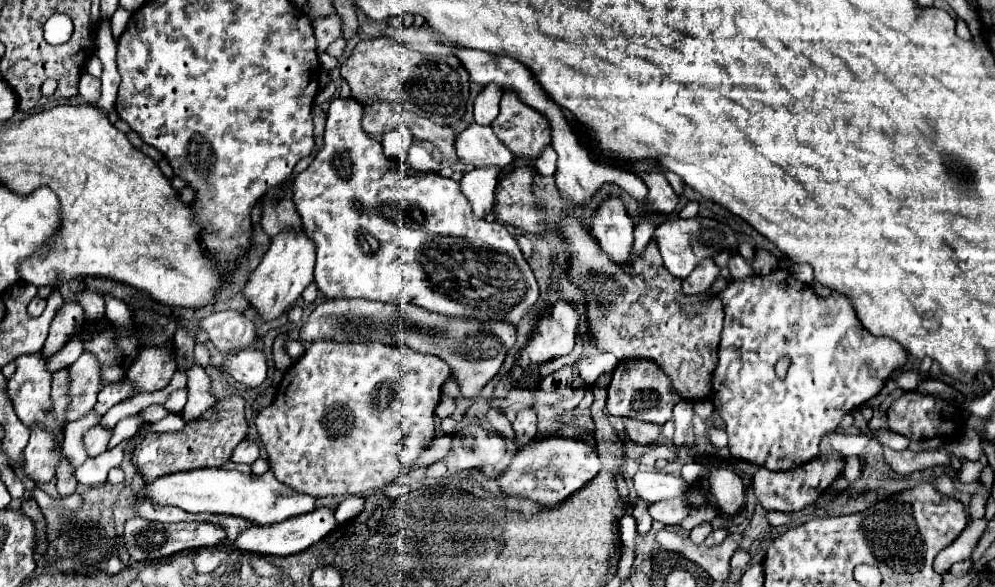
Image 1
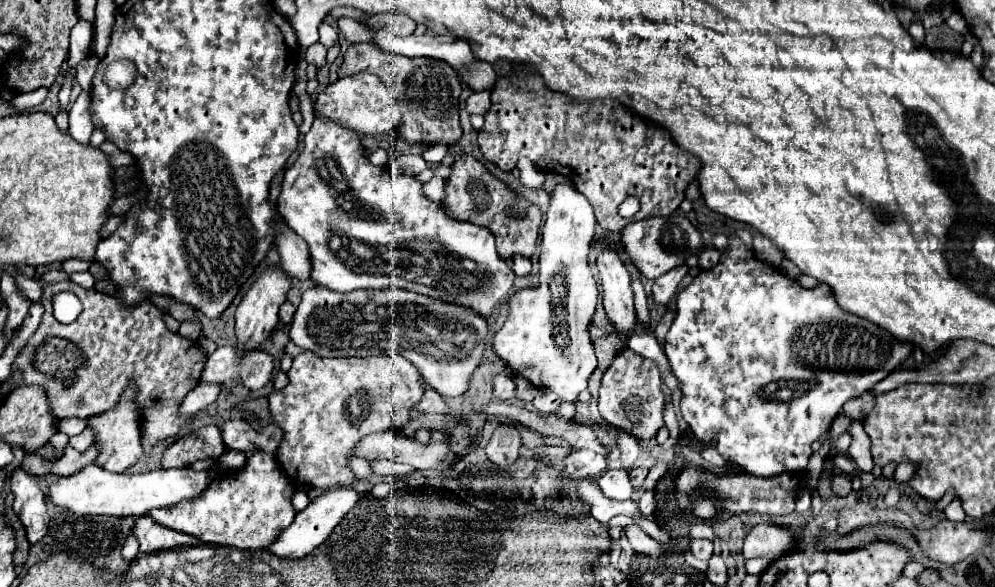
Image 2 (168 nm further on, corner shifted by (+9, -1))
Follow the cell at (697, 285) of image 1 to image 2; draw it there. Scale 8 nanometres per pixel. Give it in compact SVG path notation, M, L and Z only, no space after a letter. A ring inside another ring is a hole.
M681 266L681 268L675 268L673 272L667 272L665 276L657 278L655 280L655 286L653 286L653 300L657 304L667 304L669 300L675 298L677 294L677 286L681 284L681 280L689 274L689 266Z

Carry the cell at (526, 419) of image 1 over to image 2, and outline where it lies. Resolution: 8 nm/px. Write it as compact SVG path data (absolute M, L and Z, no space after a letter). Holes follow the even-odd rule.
M501 424L489 444L487 444L487 456L493 464L507 466L513 464L519 458L519 448L521 448L521 436L513 424Z

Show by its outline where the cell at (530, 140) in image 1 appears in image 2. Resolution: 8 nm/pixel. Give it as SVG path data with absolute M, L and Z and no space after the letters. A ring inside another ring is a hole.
M513 66L513 68L515 68L515 76L501 76L501 78L497 78L497 82L495 82L493 88L491 88L491 110L489 110L489 114L485 116L485 126L483 126L483 130L479 130L479 150L483 152L485 160L495 162L495 164L497 164L499 168L503 168L503 170L513 170L513 168L517 166L519 156L527 156L527 158L529 158L531 162L535 162L543 172L555 172L555 174L567 176L567 178L573 182L573 186L589 198L589 202L591 202L591 206L593 206L593 210L595 210L597 224L601 224L601 228L605 228L605 230L615 230L615 232L619 232L619 230L623 230L627 224L631 224L633 220L645 220L645 218L651 218L651 216L671 216L671 214L679 208L679 204L681 204L683 198L685 198L683 192L685 192L687 184L697 176L699 160L693 158L693 156L689 156L689 154L685 154L685 152L681 152L681 150L669 140L669 134L667 134L665 130L661 130L661 128L653 126L653 124L641 120L639 116L633 116L633 114L631 114L629 110L625 110L625 106L621 106L619 102L599 102L599 100L597 100L597 102L577 102L577 100L569 100L569 96L549 90L549 88L543 84L543 80L541 80L533 70L529 70L529 68L525 68L525 66ZM629 194L633 194L633 196L637 196L637 198L641 200L641 210L639 210L639 212L635 214L635 218L631 218L631 220L629 220L629 218L621 218L621 216L617 214L619 204L621 204Z

